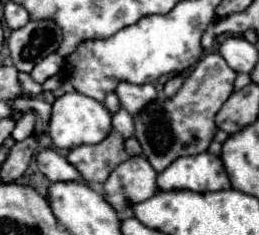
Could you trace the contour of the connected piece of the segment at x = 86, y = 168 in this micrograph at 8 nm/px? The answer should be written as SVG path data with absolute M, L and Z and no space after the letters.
M113 131L97 145L73 147L71 153L67 155L67 161L81 171L81 175L85 177L87 183L99 185L99 183L107 181L109 173L117 165L121 165L123 161L129 159L129 155L123 149L123 143L125 143L123 135Z

